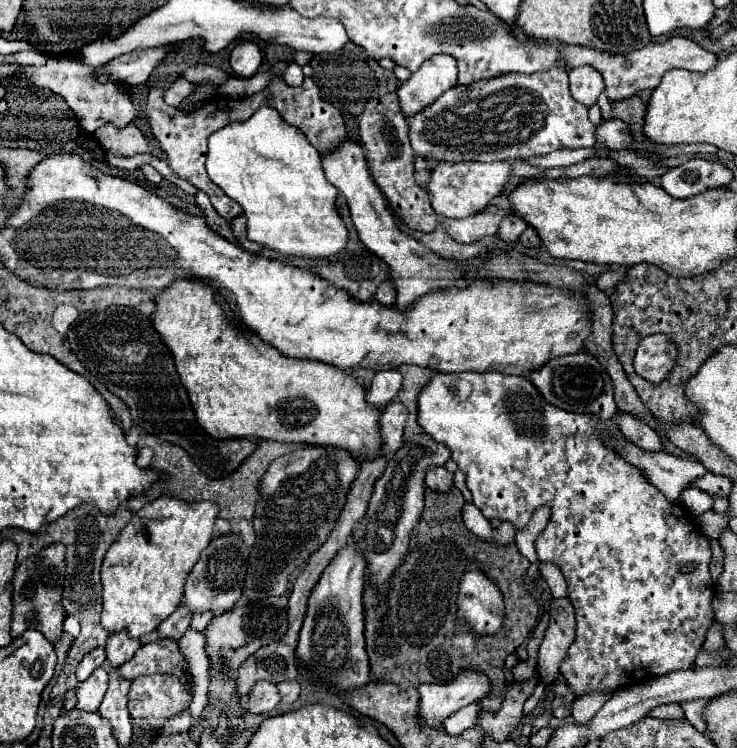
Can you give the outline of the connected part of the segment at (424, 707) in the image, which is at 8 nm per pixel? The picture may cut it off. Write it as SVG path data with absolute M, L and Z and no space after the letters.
M462 672L450 684L424 684L418 688L419 724L422 728L438 728L460 708L482 700L486 692L486 676L480 672Z

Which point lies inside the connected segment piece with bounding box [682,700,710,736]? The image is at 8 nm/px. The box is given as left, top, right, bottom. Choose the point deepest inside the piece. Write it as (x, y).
(694, 710)

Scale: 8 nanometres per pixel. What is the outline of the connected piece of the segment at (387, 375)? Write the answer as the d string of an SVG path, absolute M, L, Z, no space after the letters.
M390 368L390 370L382 370L382 372L376 372L372 384L370 384L370 390L368 390L368 402L378 406L378 408L384 408L386 400L394 400L398 390L400 390L400 384L402 384L402 374L396 370L396 368Z

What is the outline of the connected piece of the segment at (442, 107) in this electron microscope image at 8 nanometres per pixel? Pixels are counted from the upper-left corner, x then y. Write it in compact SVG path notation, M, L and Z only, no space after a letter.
M556 66L534 74L510 72L472 82L468 86L452 86L424 110L410 116L408 126L414 154L434 162L496 162L532 158L550 154L558 148L592 148L596 142L596 126L588 120L588 108L572 98L568 86L568 72Z

